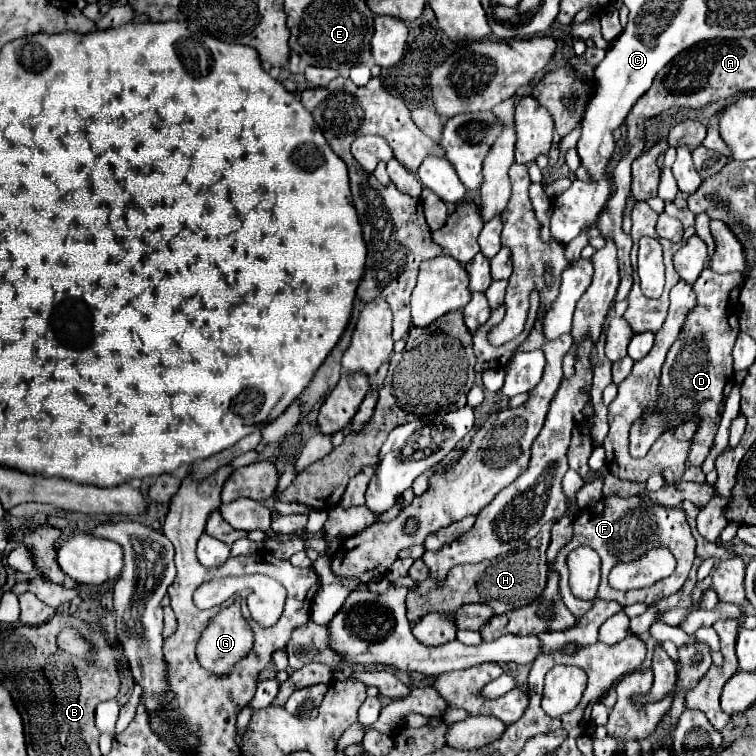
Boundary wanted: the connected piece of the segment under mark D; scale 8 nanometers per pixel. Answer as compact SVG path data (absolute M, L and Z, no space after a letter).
M709 268L701 272L697 282L693 284L693 290L697 294L697 304L689 312L681 334L673 342L673 346L667 352L663 372L661 372L661 384L659 384L659 410L649 410L643 414L633 426L631 426L631 444L629 454L633 458L643 458L657 436L671 426L675 420L681 420L681 408L695 408L695 412L701 416L701 428L697 430L689 454L689 462L693 466L701 466L705 458L709 456L715 434L719 428L723 404L725 404L725 384L731 380L733 374L733 358L731 350L733 344L741 332L739 328L739 304L737 308L731 306L731 292L741 290L743 276L741 274L715 274Z

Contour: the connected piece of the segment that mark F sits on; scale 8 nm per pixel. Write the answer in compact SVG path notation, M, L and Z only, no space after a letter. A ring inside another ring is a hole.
M607 496L601 502L597 502L593 508L581 510L577 514L577 518L575 518L573 524L575 524L573 540L559 552L559 556L553 562L553 568L561 574L561 586L559 586L559 590L561 590L561 596L563 596L565 604L567 604L567 608L571 610L571 614L575 618L581 618L591 608L591 602L577 600L571 594L571 588L569 588L569 582L567 582L569 580L569 570L567 570L567 562L565 560L567 560L567 556L569 556L569 552L573 548L591 546L601 556L603 572L601 572L601 584L599 584L599 598L603 598L603 600L615 600L615 602L619 602L623 606L629 606L629 604L635 604L635 602L643 602L645 606L651 606L657 600L675 594L683 586L683 582L687 580L689 570L693 566L695 538L691 536L691 530L689 530L689 524L685 520L683 508L663 508L663 506L657 506L653 502L645 502L641 496L633 496L633 498L627 498L627 500L621 500L617 496ZM659 544L665 544L671 550L671 554L675 556L675 560L677 560L675 572L669 578L659 580L657 584L653 584L649 588L641 588L637 592L613 592L613 588L607 584L609 570L617 562L621 562L621 560L633 560L635 556L641 556L645 550L655 548Z

